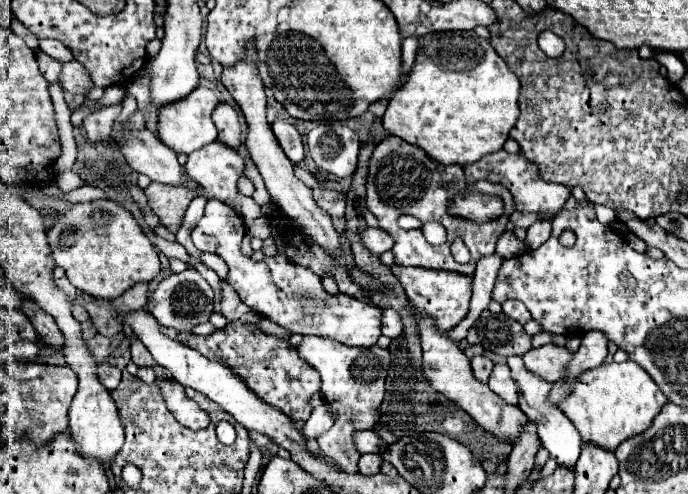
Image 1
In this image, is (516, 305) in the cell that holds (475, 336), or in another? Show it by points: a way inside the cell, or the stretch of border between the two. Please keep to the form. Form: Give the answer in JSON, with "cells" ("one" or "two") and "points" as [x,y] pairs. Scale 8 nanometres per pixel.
{"cells":"two","points":[[502,312],[506,314],[508,318],[513,318],[514,320],[517,320],[521,325],[523,325]]}

